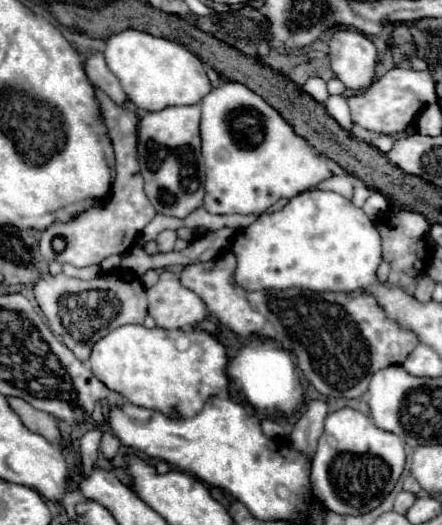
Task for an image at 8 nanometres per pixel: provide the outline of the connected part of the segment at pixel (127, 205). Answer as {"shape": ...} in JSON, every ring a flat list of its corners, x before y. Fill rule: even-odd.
{"shape":[[97,91,97,99,101,103,101,111,103,111,103,119,105,125,109,129,109,137,113,139,115,145,115,157,117,157,117,175,115,175,115,183,111,187,111,195,109,199,99,205,99,207,91,207,85,213,77,215,73,221,69,223,55,223,53,227,49,227,47,231,41,233,41,257,47,263,69,263,73,267,89,267,89,265,99,265,103,259,111,257,111,255,121,255,125,253,129,247,133,247,133,243,137,241,137,235,141,235,143,227,157,215,157,211,153,209,153,205,149,203,145,191,143,191,143,179,141,179,141,171,139,171,139,163,137,163,137,117,135,113,117,107,103,91],[55,237,63,237,65,239,65,249,61,253,57,253,51,245,51,241]]}

